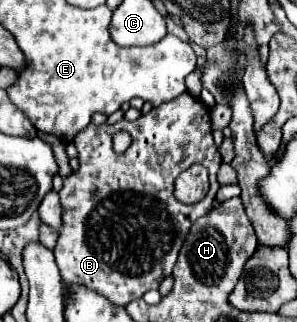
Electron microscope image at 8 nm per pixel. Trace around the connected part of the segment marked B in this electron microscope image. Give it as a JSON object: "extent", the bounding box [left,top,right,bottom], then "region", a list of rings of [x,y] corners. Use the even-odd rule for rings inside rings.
{"extent":[53,92,223,306],"region":[[[185,92],[175,100],[153,108],[135,122],[123,118],[113,126],[91,124],[87,126],[87,130],[81,130],[75,136],[73,144],[79,152],[79,170],[63,180],[63,188],[59,192],[63,206],[63,228],[53,250],[55,262],[59,266],[63,282],[87,286],[89,290],[103,294],[115,306],[127,306],[131,300],[141,298],[147,290],[159,288],[159,282],[171,274],[191,226],[203,214],[209,214],[213,210],[213,202],[219,190],[217,172],[223,160],[219,158],[219,148],[213,142],[211,112],[199,98]],[[121,130],[129,132],[133,142],[123,154],[117,154],[111,140],[113,134]],[[191,164],[203,164],[209,170],[211,192],[199,204],[181,204],[173,196],[173,184],[175,178]]]}

